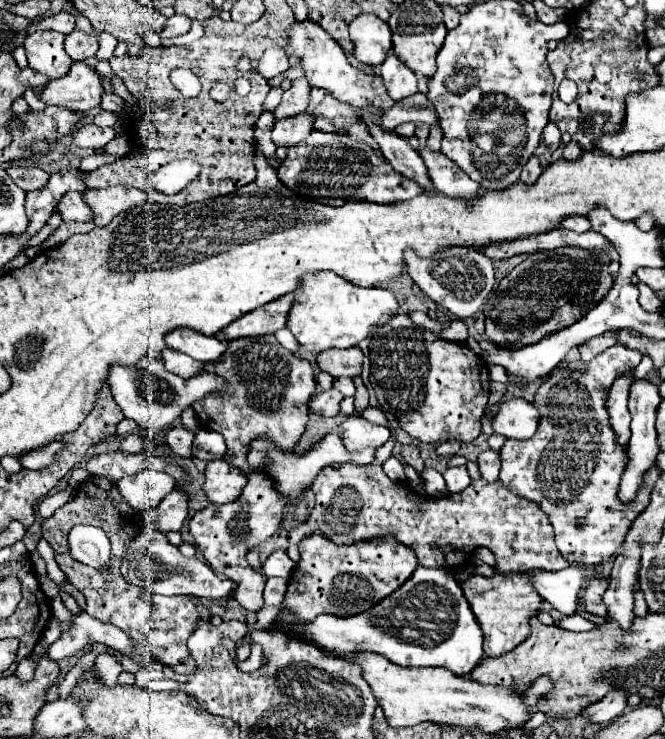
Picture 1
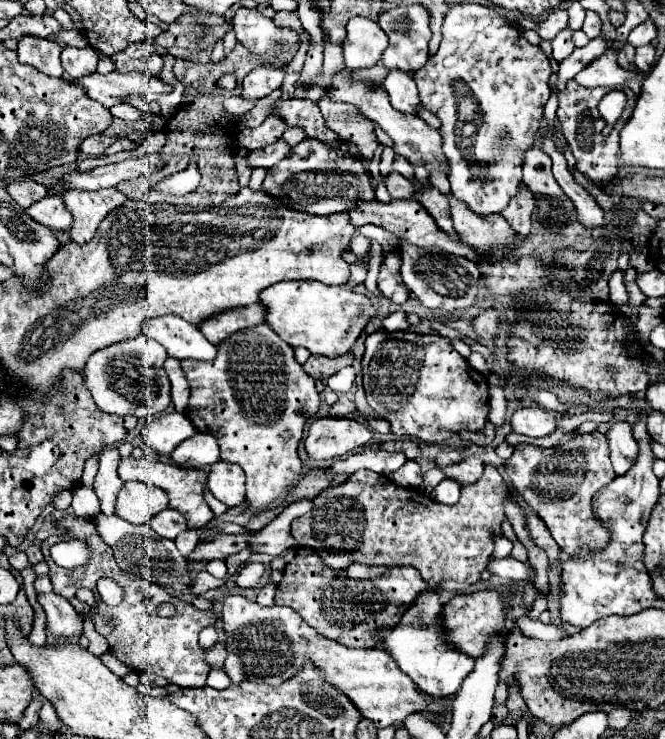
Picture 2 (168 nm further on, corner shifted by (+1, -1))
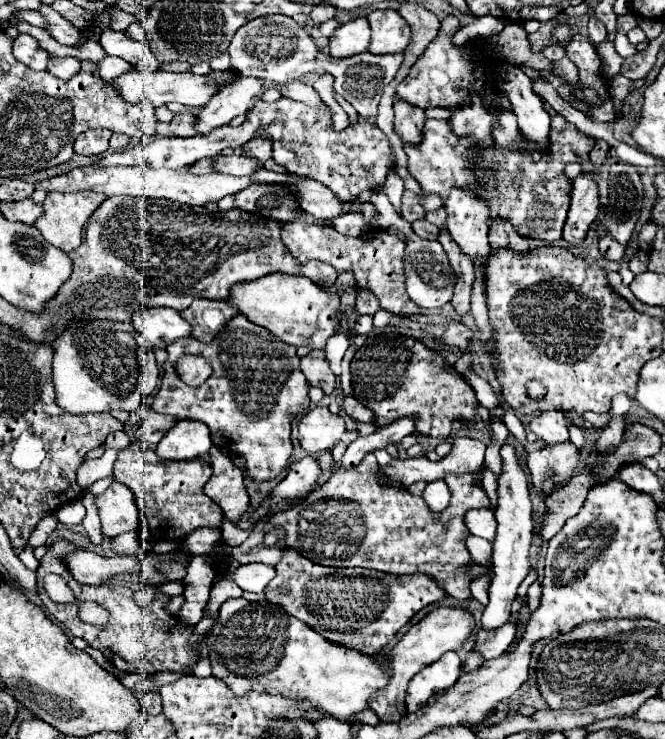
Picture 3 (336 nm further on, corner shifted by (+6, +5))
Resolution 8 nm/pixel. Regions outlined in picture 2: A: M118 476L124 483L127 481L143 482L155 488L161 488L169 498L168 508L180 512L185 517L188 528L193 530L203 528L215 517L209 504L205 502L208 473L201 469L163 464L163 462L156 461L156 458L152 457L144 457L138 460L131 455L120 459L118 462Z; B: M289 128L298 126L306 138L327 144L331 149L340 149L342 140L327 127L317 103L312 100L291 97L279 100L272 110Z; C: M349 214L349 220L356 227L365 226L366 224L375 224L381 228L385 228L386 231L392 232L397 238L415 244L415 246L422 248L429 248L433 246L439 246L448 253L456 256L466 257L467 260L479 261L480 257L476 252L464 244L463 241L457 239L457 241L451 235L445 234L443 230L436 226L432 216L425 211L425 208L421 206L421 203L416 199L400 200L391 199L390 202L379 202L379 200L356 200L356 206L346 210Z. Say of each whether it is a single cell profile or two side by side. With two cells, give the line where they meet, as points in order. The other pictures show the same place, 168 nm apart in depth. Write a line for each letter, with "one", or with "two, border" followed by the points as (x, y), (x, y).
A: one
B: one
C: one

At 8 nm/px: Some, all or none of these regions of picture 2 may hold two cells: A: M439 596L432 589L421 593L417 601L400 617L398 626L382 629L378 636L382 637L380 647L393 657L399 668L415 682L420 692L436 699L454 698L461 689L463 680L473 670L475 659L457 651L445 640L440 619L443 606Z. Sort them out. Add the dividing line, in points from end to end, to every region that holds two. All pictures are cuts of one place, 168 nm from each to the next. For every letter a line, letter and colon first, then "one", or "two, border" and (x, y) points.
A: one

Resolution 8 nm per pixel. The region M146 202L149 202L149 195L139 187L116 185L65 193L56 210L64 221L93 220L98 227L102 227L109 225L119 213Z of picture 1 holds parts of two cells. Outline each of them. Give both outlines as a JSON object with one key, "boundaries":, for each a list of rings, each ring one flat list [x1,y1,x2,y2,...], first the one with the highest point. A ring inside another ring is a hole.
{"boundaries":[[[116,185,100,189,90,189,83,192,83,198,93,211,93,222,102,227,109,225,112,219,119,213,129,211,132,207,140,206,149,202,149,195,139,187]],[[70,191,65,193,57,204,56,210,67,222,87,222,93,220,93,211,83,198,83,192]]]}

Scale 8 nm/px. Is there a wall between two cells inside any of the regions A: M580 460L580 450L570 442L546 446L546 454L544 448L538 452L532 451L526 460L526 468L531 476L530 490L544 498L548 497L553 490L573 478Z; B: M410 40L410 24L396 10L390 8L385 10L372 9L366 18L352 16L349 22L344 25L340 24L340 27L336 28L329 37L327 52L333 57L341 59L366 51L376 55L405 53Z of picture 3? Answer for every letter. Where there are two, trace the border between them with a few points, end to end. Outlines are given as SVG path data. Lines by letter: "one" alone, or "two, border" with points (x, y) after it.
A: one
B: two, border (366, 17), (371, 29), (369, 50)

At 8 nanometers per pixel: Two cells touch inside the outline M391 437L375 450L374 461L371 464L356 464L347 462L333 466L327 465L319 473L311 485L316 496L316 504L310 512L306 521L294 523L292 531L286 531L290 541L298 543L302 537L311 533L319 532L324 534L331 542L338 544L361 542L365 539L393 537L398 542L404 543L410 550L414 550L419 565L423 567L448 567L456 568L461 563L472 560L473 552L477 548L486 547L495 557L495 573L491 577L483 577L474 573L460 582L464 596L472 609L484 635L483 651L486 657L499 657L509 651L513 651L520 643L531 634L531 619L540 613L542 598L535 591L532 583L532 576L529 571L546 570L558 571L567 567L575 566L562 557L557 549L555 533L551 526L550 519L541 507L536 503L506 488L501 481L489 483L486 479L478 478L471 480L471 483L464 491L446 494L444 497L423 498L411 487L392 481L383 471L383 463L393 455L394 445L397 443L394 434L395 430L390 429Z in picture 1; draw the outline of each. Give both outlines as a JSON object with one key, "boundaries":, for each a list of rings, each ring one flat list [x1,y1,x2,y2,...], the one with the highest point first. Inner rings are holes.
{"boundaries":[[[396,431,390,432,388,441,375,450,371,464,347,462,322,469,311,485,316,504,306,521,294,523,296,527,286,531,290,541,298,543,315,532,338,544,393,537,414,550,419,565,448,568,471,561,475,549,486,547,495,557,495,571,502,574,575,566,558,551,548,515,536,503,514,495,500,480,489,483,478,478,471,480,464,491,423,498,407,483,389,479,382,465,393,455,397,443]],[[529,572,498,573,483,577,474,573,460,582,464,596,484,635,483,651,486,657,499,657,513,651,531,634,531,619,540,613,542,598,535,591]]]}

